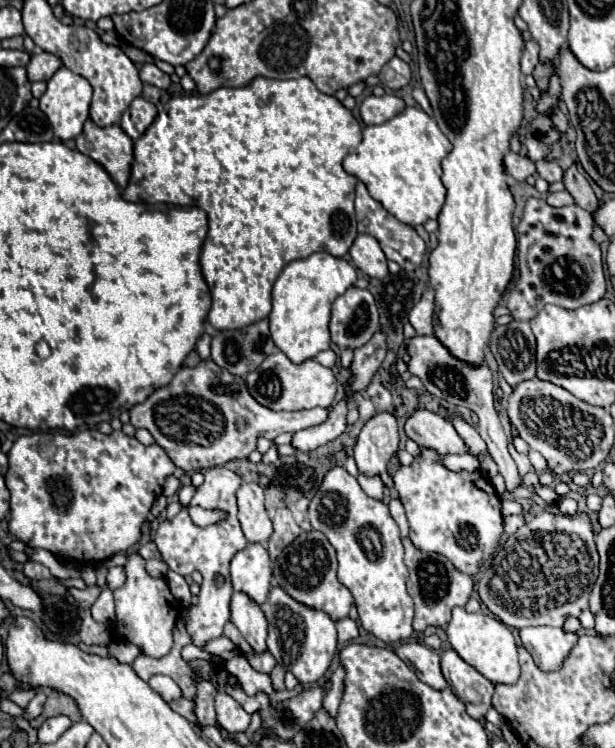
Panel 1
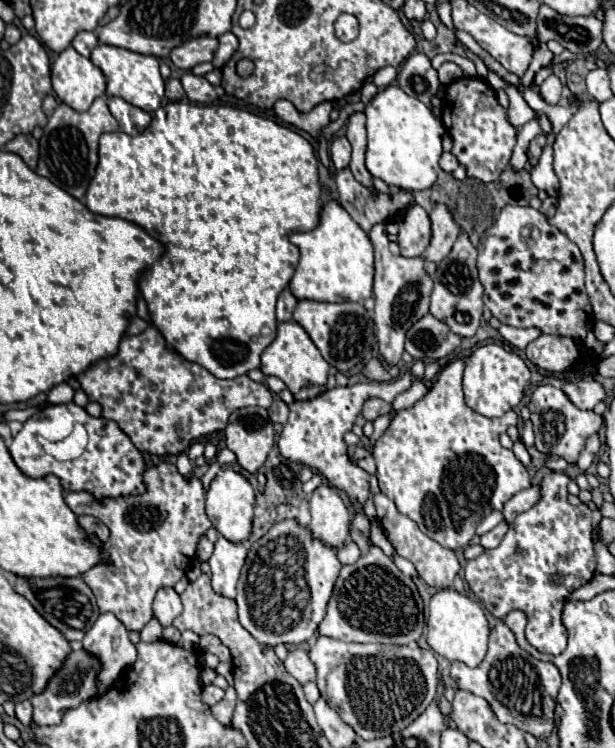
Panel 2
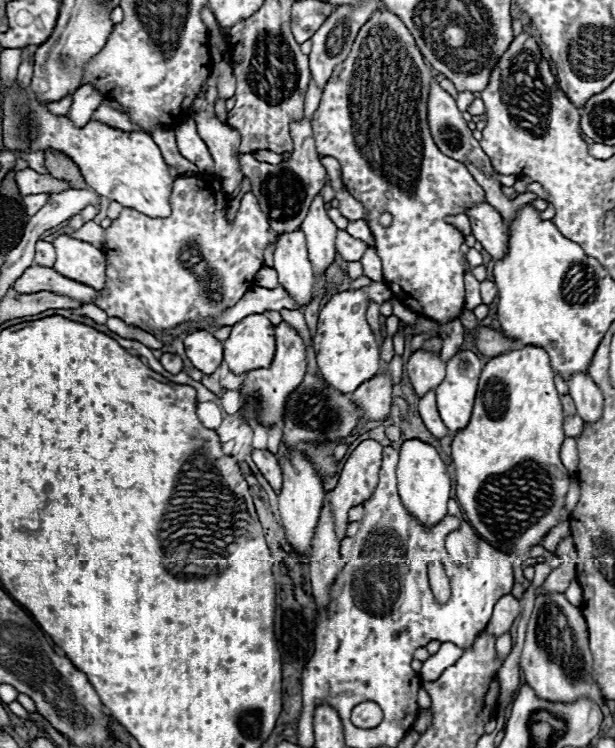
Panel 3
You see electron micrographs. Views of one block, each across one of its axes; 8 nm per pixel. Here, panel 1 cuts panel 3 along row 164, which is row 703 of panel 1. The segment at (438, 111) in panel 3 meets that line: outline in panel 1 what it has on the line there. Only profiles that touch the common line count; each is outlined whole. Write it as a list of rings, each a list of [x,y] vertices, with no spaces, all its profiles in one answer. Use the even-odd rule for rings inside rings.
[[[452,648],[442,652],[442,674],[452,692],[464,700],[468,714],[476,720],[482,720],[492,708],[494,684],[474,666],[464,662]]]

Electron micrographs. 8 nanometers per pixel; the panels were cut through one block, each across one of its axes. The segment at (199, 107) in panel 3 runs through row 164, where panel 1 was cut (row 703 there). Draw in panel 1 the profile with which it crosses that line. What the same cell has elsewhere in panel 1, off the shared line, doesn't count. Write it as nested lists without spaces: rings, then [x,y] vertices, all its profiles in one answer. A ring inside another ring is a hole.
[[[226,692],[216,694],[216,716],[224,730],[228,732],[244,732],[250,726],[250,714]]]

